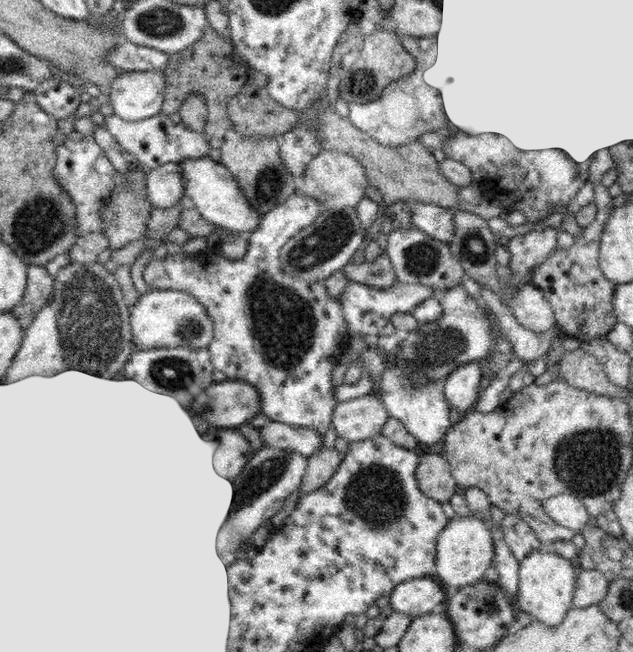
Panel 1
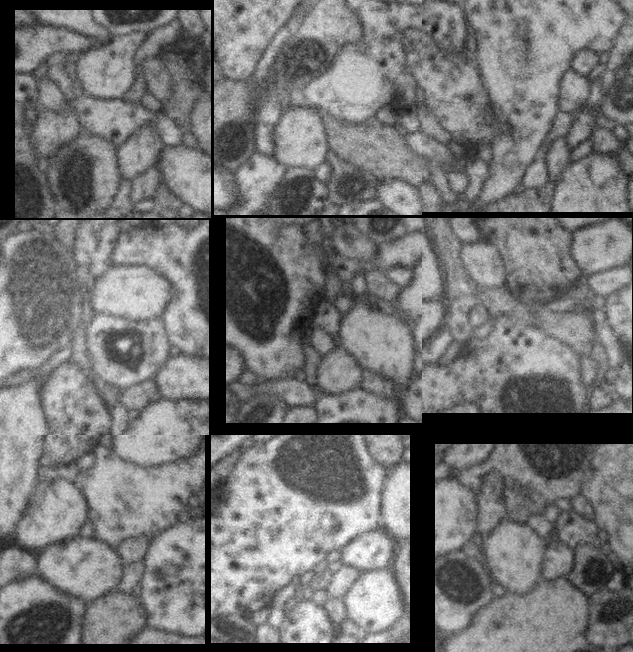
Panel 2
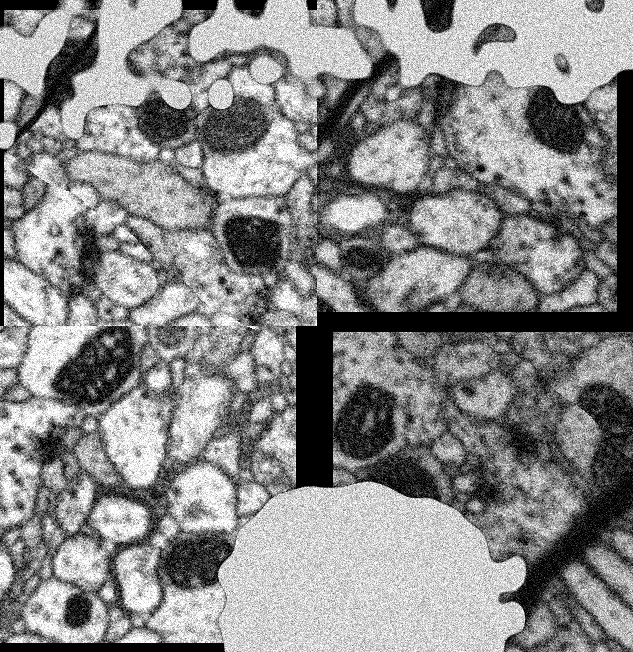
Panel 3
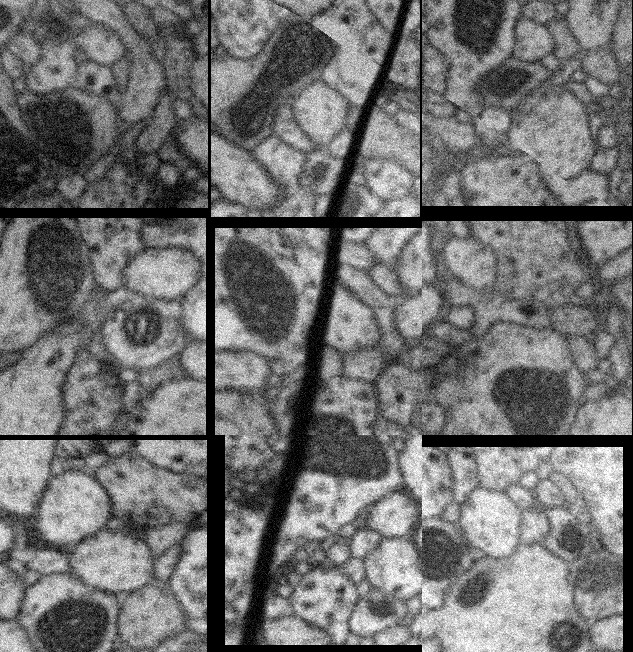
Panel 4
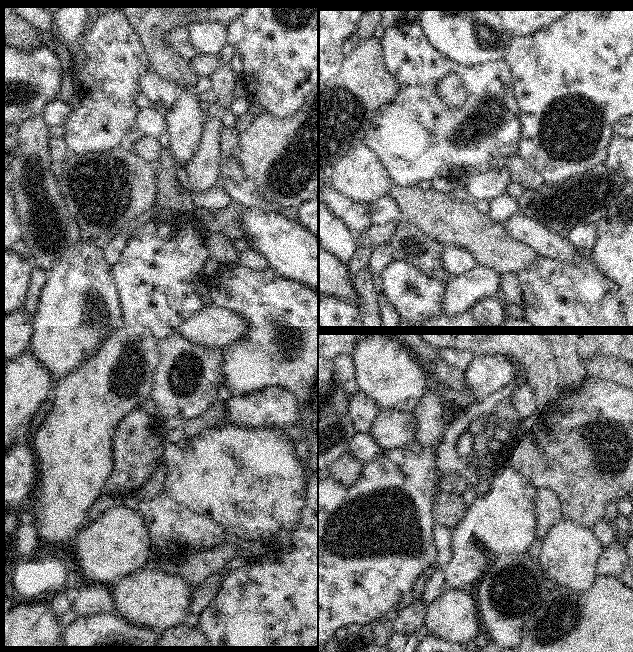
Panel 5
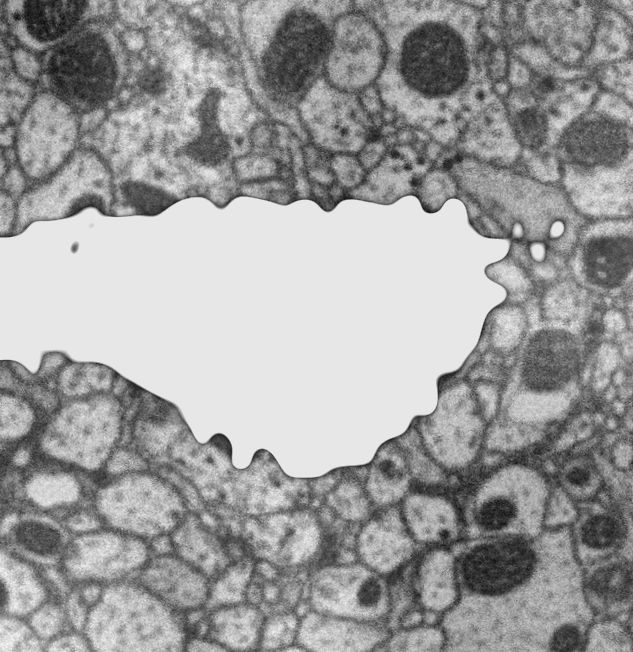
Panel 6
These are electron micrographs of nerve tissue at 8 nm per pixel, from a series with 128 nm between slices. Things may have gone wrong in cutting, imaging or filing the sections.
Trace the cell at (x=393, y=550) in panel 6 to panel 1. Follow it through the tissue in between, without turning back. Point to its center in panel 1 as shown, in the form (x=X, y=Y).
(x=426, y=647)

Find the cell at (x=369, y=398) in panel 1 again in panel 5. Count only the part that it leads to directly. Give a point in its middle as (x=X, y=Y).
(x=393, y=429)

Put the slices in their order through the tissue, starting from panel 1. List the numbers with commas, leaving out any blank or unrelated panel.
1, 2, 4, 5, 3, 6

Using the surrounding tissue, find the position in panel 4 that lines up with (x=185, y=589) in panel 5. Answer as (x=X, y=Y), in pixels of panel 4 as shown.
(x=160, y=545)

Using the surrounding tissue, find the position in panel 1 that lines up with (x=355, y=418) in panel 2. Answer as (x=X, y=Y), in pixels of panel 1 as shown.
(x=389, y=459)

